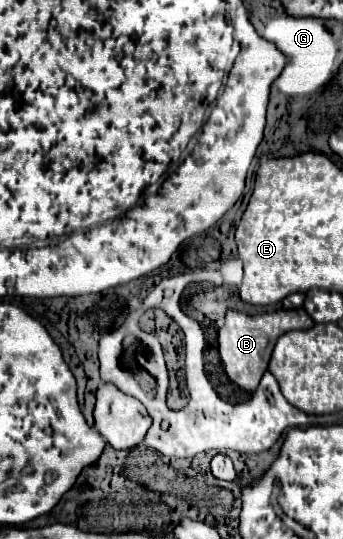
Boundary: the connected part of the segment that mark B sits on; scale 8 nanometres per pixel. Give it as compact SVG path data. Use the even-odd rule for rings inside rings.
M304 308L282 310L274 314L260 314L260 316L248 316L244 312L228 310L224 326L218 332L218 350L220 350L220 358L224 362L228 378L248 392L256 390L262 374L268 368L270 352L274 350L274 344L280 338L280 334L290 330L308 330L312 326L314 322L312 318L308 318L308 312Z

